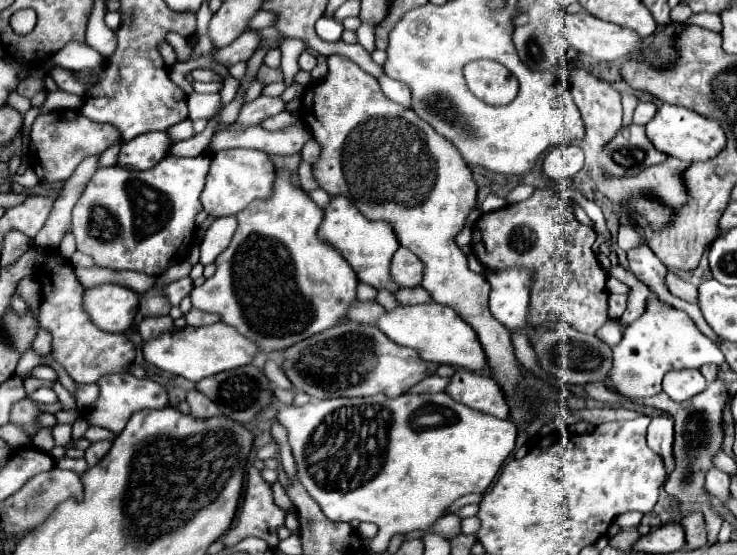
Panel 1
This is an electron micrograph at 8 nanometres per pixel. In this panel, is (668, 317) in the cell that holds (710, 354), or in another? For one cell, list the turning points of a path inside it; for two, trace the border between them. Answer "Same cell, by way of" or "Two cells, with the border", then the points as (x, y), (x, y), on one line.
Same cell, by way of (706, 350)

